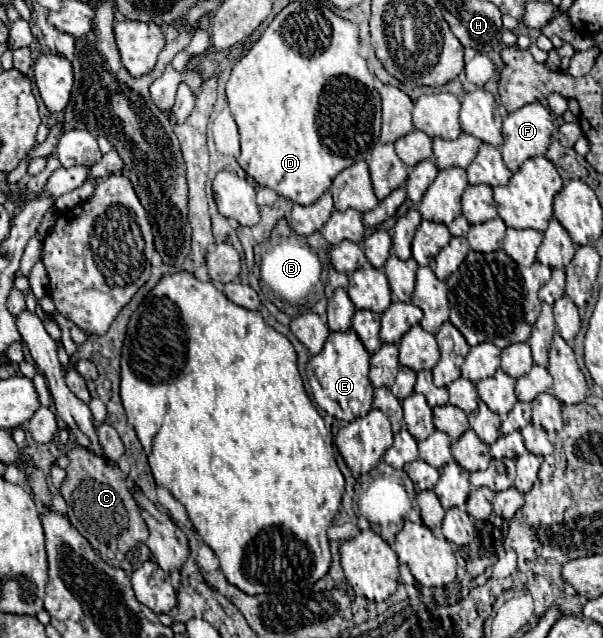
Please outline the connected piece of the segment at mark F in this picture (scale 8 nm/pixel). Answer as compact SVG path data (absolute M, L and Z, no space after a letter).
M540 102L526 104L526 106L522 106L520 110L508 114L508 116L504 118L504 126L502 126L504 144L502 144L502 148L500 148L502 158L504 158L504 164L506 164L512 172L516 172L528 158L544 156L546 150L548 150L548 146L550 146L552 130L554 130L552 114L550 114L550 110L544 108Z

